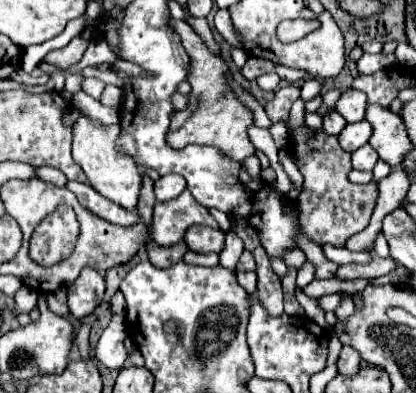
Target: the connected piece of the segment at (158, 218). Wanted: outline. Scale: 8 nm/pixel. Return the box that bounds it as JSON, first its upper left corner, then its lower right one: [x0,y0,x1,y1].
[152,191,218,247]

